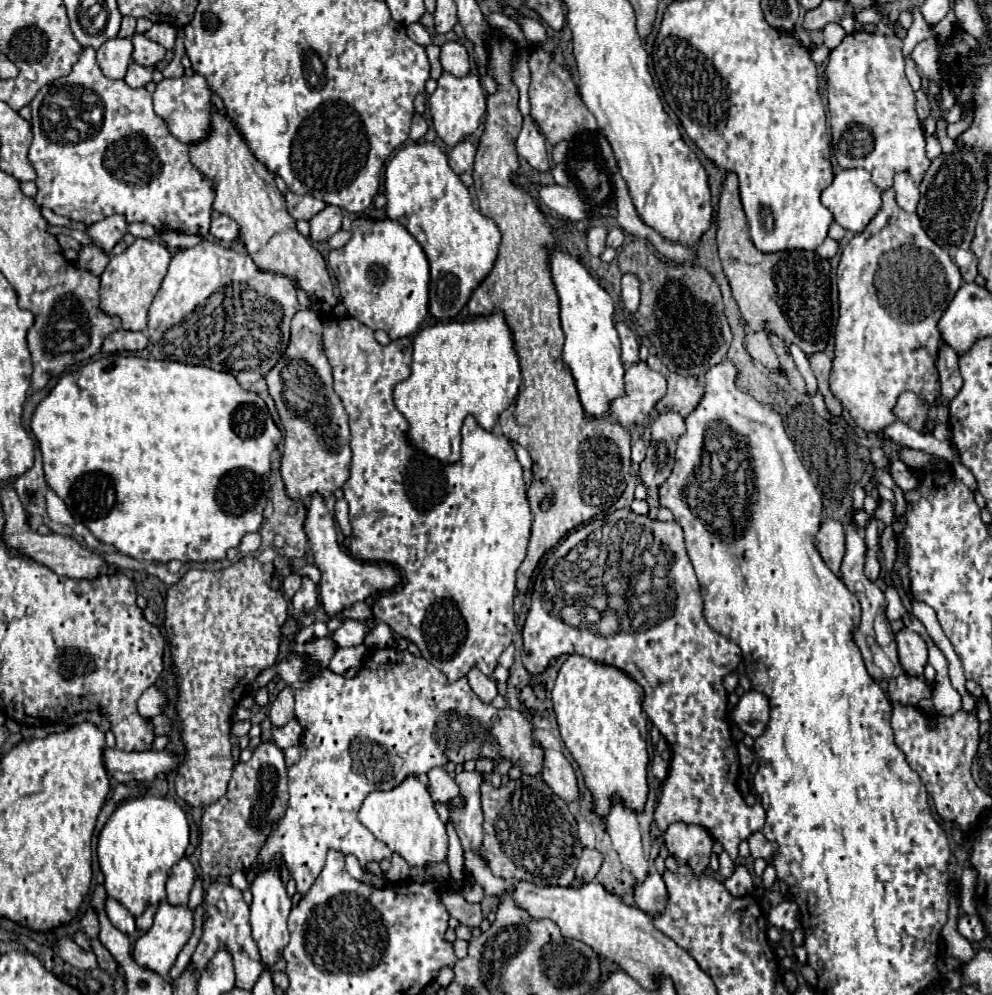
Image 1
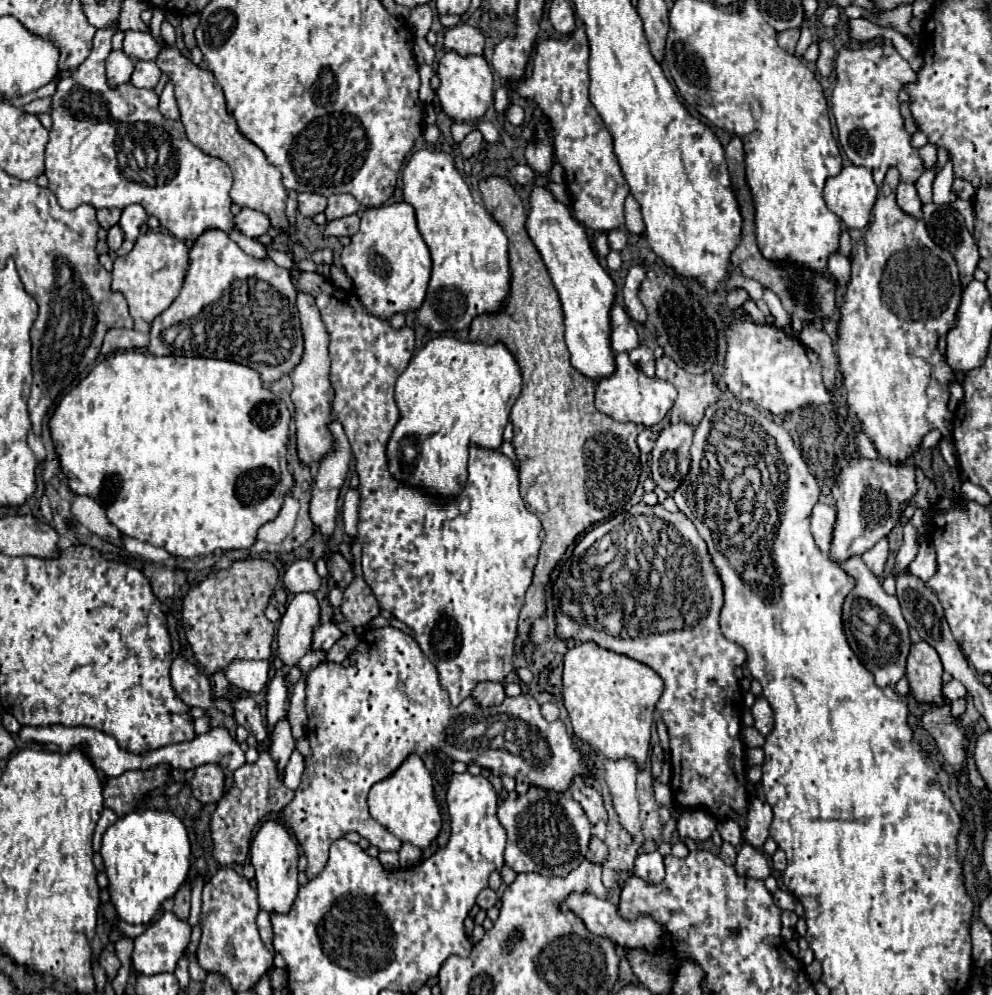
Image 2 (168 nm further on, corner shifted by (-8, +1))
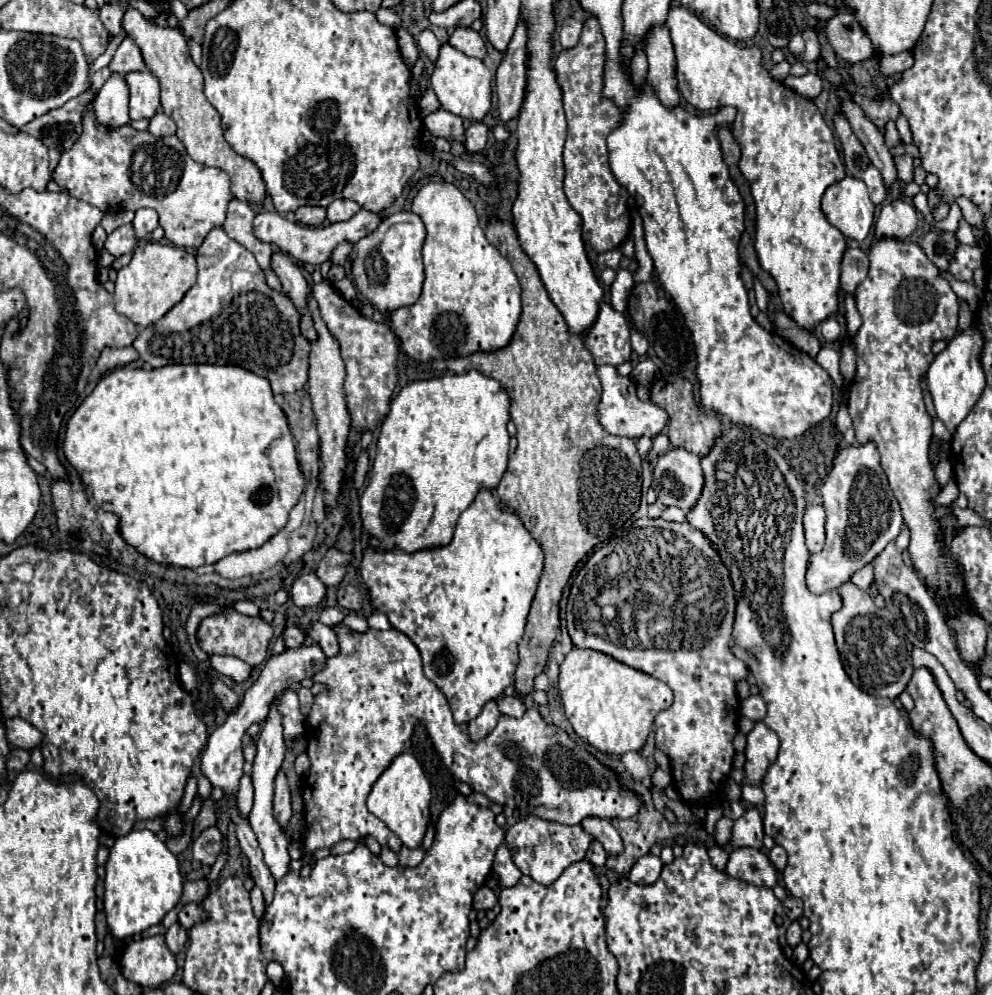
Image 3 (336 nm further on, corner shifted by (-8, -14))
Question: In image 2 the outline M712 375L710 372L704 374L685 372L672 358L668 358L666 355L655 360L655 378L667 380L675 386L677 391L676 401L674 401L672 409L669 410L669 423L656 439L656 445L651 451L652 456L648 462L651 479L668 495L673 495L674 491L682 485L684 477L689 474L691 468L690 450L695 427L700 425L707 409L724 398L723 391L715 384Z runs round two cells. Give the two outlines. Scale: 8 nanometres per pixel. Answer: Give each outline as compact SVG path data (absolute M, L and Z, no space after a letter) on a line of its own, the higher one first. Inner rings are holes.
M666 355L655 360L655 378L667 380L677 391L676 401L669 410L669 423L685 422L693 427L700 425L707 409L724 398L712 375L710 372L685 372Z
M685 422L668 423L651 451L652 456L648 462L650 477L668 495L673 495L689 474L694 431L695 427Z

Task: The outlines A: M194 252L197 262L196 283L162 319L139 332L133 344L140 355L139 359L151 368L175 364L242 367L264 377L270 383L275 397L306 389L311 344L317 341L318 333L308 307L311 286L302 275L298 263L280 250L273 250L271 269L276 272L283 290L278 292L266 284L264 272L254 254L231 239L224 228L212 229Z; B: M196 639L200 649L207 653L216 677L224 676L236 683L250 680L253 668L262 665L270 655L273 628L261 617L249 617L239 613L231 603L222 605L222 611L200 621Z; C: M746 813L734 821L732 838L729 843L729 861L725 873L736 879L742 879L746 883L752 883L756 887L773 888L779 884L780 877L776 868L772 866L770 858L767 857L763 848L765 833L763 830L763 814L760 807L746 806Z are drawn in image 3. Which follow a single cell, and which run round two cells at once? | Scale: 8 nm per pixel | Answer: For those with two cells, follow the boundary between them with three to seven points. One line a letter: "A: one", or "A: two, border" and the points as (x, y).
A: two, border (284, 292), (298, 315), (300, 333), (311, 343)
B: two, border (209, 656), (212, 654), (232, 655), (241, 658), (253, 667)
C: two, border (730, 849), (741, 847), (763, 849)

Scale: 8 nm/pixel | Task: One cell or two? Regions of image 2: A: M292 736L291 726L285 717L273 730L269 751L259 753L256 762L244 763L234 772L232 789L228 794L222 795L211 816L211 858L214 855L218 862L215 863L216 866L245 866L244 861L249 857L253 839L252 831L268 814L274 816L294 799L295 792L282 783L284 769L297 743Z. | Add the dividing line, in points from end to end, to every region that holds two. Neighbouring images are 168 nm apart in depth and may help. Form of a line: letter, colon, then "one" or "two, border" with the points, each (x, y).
A: two, border (269, 751), (275, 763), (277, 775), (281, 779)

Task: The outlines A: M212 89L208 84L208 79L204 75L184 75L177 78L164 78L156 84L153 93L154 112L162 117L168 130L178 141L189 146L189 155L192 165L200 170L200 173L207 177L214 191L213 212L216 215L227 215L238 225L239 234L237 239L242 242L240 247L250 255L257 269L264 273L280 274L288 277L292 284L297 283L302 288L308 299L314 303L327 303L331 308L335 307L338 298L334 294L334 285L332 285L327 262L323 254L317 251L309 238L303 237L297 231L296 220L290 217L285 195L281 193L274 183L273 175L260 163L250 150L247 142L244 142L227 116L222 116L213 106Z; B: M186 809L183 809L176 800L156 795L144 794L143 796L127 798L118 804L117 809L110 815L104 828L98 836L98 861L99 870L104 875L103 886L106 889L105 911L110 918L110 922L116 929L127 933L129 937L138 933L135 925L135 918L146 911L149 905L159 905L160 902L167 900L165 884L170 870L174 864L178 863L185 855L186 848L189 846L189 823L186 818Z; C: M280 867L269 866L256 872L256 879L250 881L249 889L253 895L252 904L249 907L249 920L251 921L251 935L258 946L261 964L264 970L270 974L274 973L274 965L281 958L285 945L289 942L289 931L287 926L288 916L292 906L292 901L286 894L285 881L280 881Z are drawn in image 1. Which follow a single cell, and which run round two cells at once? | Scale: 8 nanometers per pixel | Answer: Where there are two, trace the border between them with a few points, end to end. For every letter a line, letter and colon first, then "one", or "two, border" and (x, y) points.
A: two, border (213, 106), (208, 136), (189, 146)
B: two, border (108, 898), (115, 898), (134, 918)
C: one

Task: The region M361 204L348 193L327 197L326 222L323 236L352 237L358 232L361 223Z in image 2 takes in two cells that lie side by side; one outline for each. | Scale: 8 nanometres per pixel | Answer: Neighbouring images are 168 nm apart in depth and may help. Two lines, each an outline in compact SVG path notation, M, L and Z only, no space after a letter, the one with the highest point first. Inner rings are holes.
M348 193L335 194L327 197L325 216L326 219L330 221L340 219L354 213L360 213L361 210L361 204L356 201L354 196L348 195Z
M354 213L349 216L344 216L340 219L334 219L326 222L323 236L330 237L352 237L358 232L361 223L360 213Z

